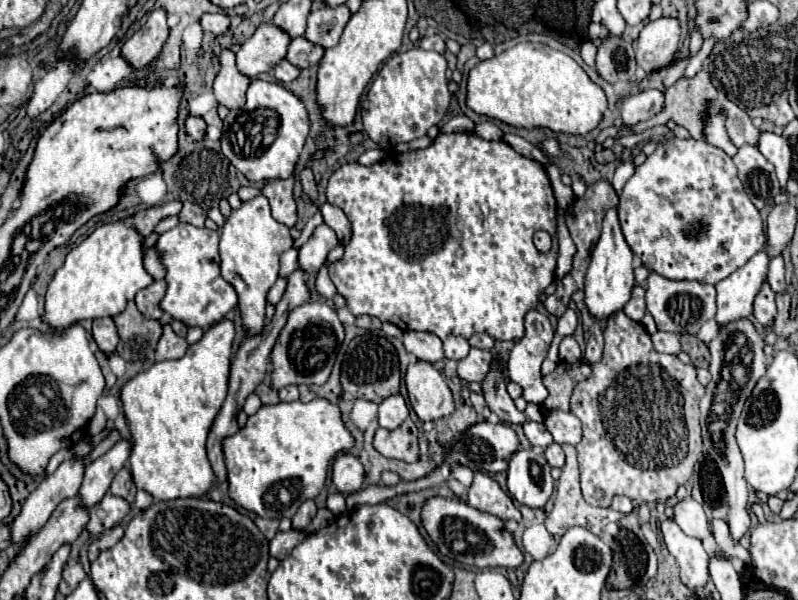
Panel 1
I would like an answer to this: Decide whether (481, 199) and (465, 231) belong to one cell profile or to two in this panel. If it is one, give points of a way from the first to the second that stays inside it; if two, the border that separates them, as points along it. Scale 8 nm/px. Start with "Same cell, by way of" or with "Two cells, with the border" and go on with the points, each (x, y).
Same cell, by way of (470, 199), (461, 224)

